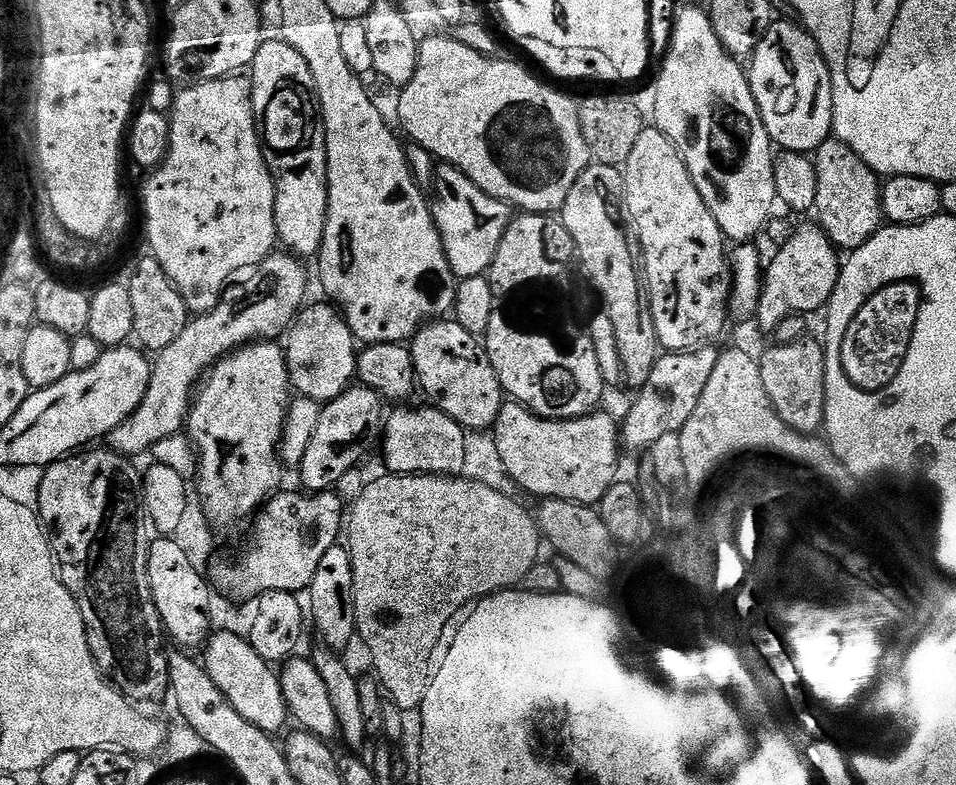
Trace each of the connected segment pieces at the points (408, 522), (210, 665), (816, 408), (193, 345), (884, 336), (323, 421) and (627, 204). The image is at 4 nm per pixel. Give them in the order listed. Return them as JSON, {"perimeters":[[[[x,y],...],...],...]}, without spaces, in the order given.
{"perimeters":[[[[384,474],[381,480],[376,480],[367,485],[364,493],[351,505],[346,516],[346,547],[352,559],[354,570],[354,610],[356,611],[356,631],[359,643],[368,647],[368,656],[372,659],[374,675],[380,682],[380,687],[386,693],[387,699],[403,710],[419,709],[421,702],[426,698],[426,690],[432,684],[434,673],[431,670],[431,660],[435,658],[434,646],[442,638],[446,624],[451,621],[456,608],[464,604],[466,600],[479,596],[480,593],[489,593],[494,590],[502,590],[510,583],[523,581],[524,576],[530,571],[533,564],[537,563],[542,545],[540,529],[537,528],[535,519],[524,513],[524,508],[511,496],[506,496],[497,490],[492,490],[480,482],[465,478],[453,478],[450,476],[398,476]]],[[[216,632],[203,652],[202,663],[214,686],[222,690],[230,706],[234,706],[234,710],[238,710],[238,714],[242,714],[246,722],[269,734],[276,734],[284,723],[289,723],[288,707],[284,701],[277,669],[272,669],[275,667],[265,657],[257,654],[244,636],[242,638],[232,632]]],[[[805,338],[789,344],[776,344],[772,346],[765,356],[759,357],[762,370],[762,386],[766,386],[766,394],[778,414],[778,418],[790,430],[798,434],[804,432],[820,432],[824,426],[824,407],[826,406],[826,358],[824,345],[818,339]]],[[[273,254],[259,265],[258,272],[264,275],[264,285],[261,286],[260,293],[237,316],[232,313],[227,302],[221,302],[212,311],[189,319],[186,330],[182,330],[182,334],[178,334],[178,338],[174,338],[166,350],[159,352],[152,364],[152,377],[146,398],[142,398],[136,413],[106,438],[107,443],[112,443],[109,444],[111,451],[136,458],[139,452],[147,453],[158,442],[177,435],[185,427],[190,401],[202,377],[213,365],[223,360],[237,346],[248,346],[244,344],[251,340],[272,340],[275,336],[283,337],[287,333],[307,299],[310,278],[307,278],[300,265],[303,263],[297,257],[283,255]]],[[[888,280],[888,284],[880,284],[880,288],[872,288],[864,300],[856,300],[856,312],[848,316],[848,328],[844,328],[844,336],[840,336],[844,347],[844,381],[854,380],[862,388],[878,388],[886,384],[894,372],[902,366],[906,360],[910,346],[916,338],[918,322],[924,312],[924,300],[922,300],[922,286],[912,286],[912,282],[906,280]]],[[[352,386],[321,407],[318,430],[314,430],[314,438],[310,438],[310,446],[306,446],[306,454],[302,454],[302,462],[298,466],[305,493],[315,494],[335,489],[344,474],[361,467],[360,459],[367,454],[372,439],[375,436],[377,439],[382,428],[380,404],[382,398],[374,389]]],[[[646,126],[642,130],[642,134],[638,134],[638,142],[634,145],[634,150],[630,150],[630,158],[626,158],[626,162],[622,165],[624,174],[624,194],[622,197],[623,211],[628,211],[628,216],[632,219],[632,224],[636,227],[636,236],[640,239],[640,248],[638,244],[638,252],[644,255],[644,264],[642,260],[642,280],[646,285],[646,308],[652,311],[652,324],[650,320],[650,328],[654,333],[659,347],[668,352],[691,352],[697,348],[711,345],[712,340],[716,340],[728,328],[728,320],[730,321],[730,301],[732,298],[732,277],[730,272],[730,256],[724,252],[724,244],[726,245],[726,237],[724,231],[718,226],[718,222],[714,218],[714,214],[710,214],[710,210],[706,206],[706,202],[702,198],[702,194],[698,194],[698,186],[694,186],[694,182],[690,178],[690,170],[686,166],[686,162],[680,157],[680,151],[674,146],[674,142],[664,132],[655,126]]]]}

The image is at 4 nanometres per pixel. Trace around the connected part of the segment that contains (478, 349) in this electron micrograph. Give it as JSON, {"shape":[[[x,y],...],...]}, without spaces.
{"shape":[[[441,318],[412,337],[410,351],[419,387],[422,392],[424,388],[435,407],[465,430],[488,430],[495,425],[506,403],[506,393],[477,337],[470,335],[455,319]]]}

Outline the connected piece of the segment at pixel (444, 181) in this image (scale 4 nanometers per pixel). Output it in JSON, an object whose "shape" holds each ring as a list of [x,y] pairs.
{"shape":[[[441,163],[435,169],[435,192],[436,197],[430,200],[432,217],[452,272],[457,278],[485,275],[494,262],[502,234],[506,234],[514,219],[513,209],[493,196],[486,195],[466,173],[446,163]]]}

